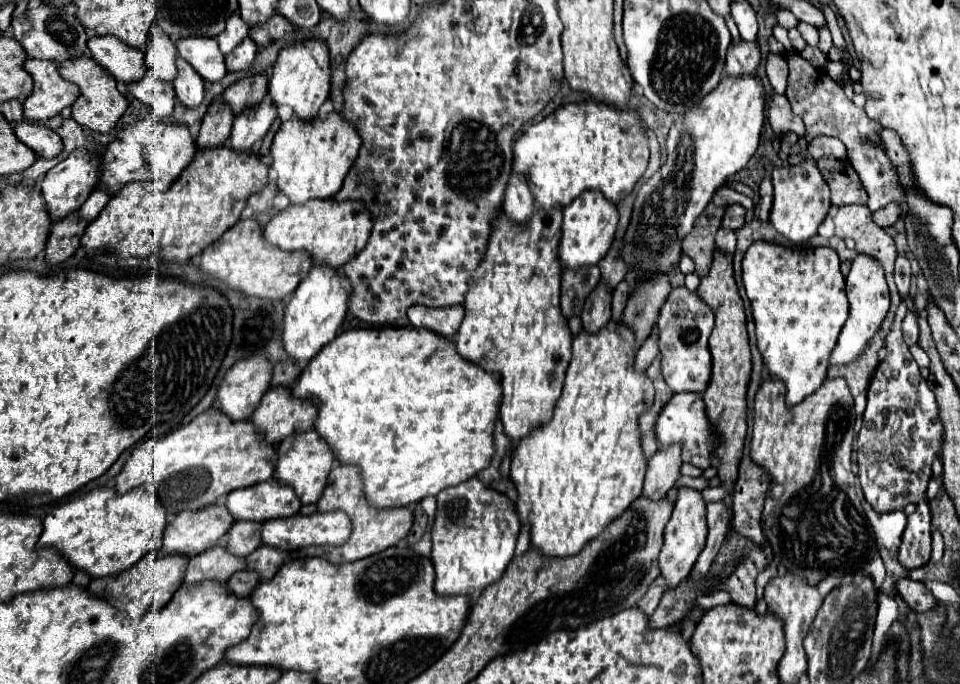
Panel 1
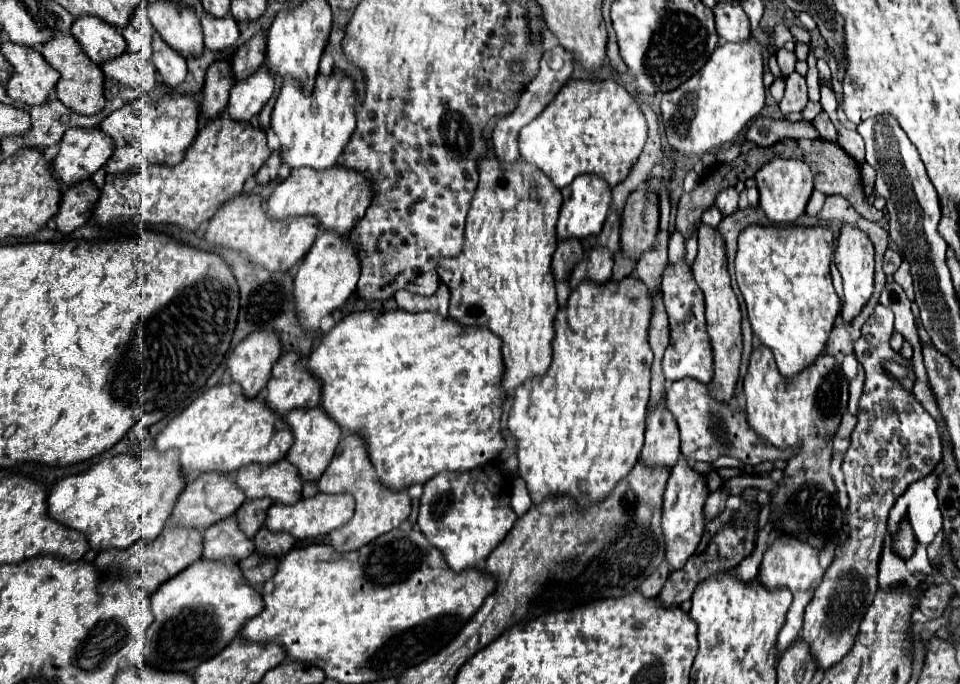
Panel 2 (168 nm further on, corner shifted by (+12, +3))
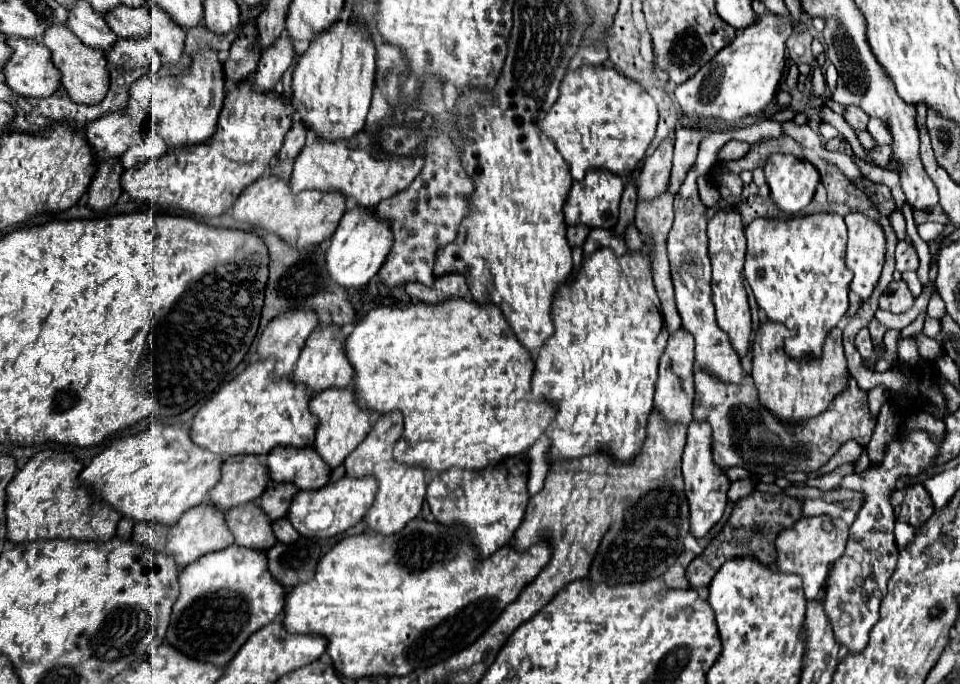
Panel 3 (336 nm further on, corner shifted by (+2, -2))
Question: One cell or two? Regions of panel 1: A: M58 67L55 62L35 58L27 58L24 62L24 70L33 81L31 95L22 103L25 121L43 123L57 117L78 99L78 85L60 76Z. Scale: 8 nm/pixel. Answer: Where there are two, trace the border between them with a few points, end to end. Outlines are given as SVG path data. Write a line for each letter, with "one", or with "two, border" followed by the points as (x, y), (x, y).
A: one

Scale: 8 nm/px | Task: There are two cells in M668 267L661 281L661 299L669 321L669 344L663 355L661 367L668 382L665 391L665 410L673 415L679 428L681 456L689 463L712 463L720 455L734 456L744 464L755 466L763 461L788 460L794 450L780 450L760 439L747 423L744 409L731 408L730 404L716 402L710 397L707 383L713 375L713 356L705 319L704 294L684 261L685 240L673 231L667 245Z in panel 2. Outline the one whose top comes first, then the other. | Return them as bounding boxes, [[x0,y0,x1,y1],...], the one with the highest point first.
[[661,231,713,385],[665,378,794,466]]

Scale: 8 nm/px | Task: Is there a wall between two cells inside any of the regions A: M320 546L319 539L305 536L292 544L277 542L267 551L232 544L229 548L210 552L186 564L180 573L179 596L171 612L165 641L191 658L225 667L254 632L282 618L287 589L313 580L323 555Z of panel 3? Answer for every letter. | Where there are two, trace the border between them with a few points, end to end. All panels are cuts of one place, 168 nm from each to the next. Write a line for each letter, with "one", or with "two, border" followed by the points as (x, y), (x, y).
A: two, border (267, 551), (267, 567), (286, 589)

